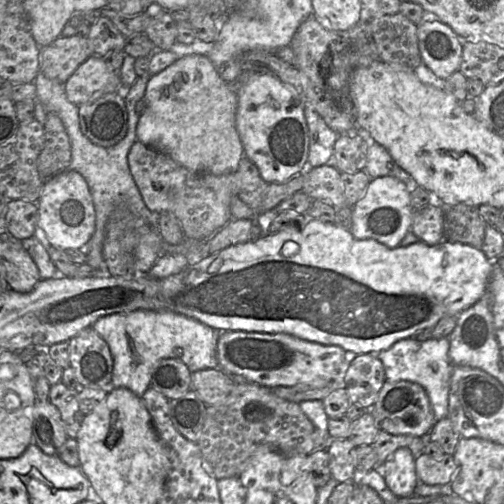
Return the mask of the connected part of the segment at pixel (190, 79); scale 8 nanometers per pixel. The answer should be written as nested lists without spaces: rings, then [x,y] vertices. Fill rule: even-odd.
[[[188,54],[150,77],[145,91],[146,108],[139,116],[137,140],[159,150],[191,172],[224,175],[235,173],[244,156],[236,128],[237,92],[225,82],[206,55]]]

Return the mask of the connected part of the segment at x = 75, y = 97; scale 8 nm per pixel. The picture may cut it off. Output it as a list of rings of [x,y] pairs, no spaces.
[[[92,55],[65,83],[69,102],[79,106],[108,93],[123,92],[119,71],[112,70],[102,57]]]

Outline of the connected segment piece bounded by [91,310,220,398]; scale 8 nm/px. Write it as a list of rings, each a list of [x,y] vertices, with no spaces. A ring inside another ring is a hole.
[[[136,310],[127,313],[115,313],[99,318],[91,326],[109,345],[113,358],[113,371],[110,390],[124,387],[138,397],[143,396],[150,387],[153,370],[157,363],[166,358],[179,358],[191,373],[218,368],[217,342],[220,331],[209,325],[171,311]]]

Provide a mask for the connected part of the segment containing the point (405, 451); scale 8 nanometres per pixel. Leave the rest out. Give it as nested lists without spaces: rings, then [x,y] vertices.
[[[401,447],[381,465],[381,472],[388,488],[398,498],[414,495],[418,484],[415,461],[410,449]]]

